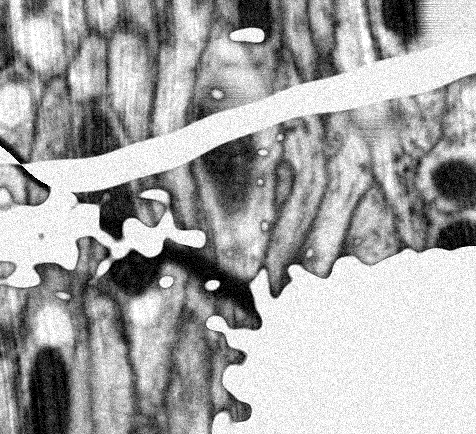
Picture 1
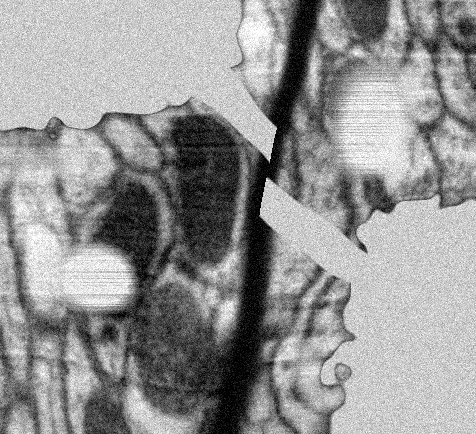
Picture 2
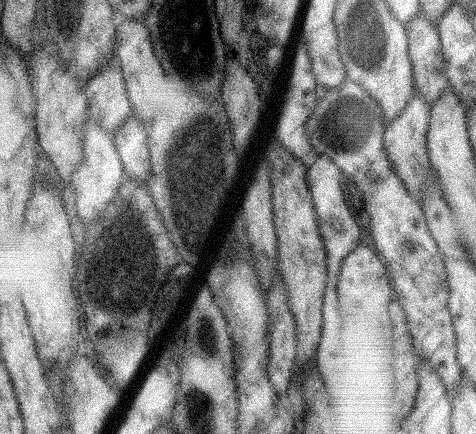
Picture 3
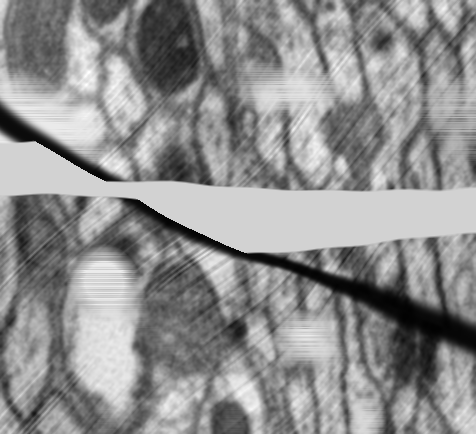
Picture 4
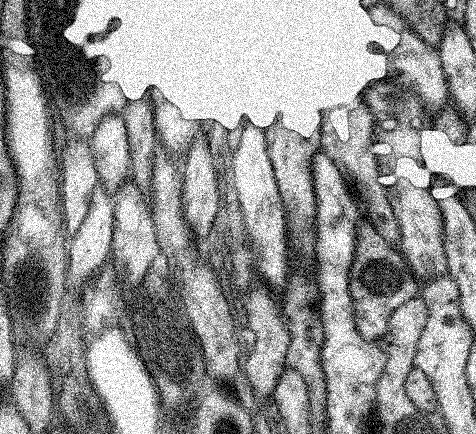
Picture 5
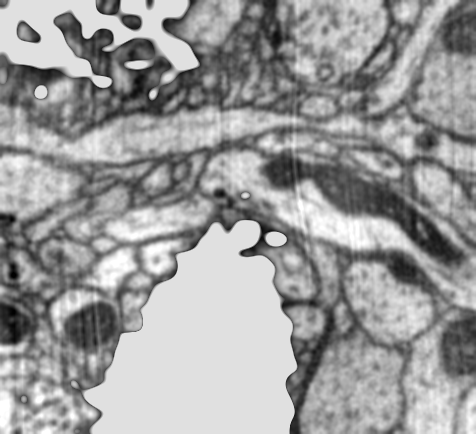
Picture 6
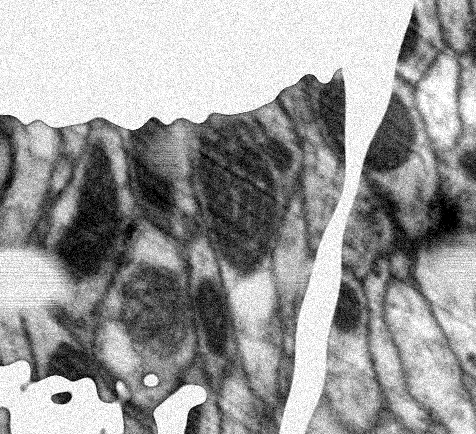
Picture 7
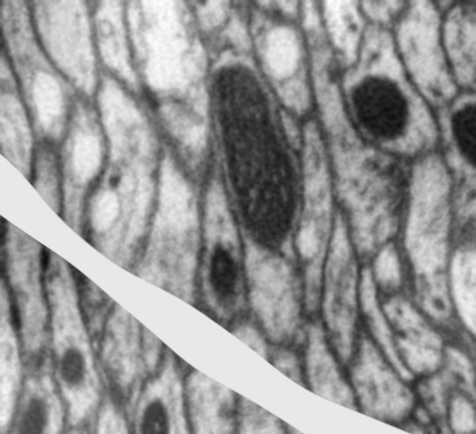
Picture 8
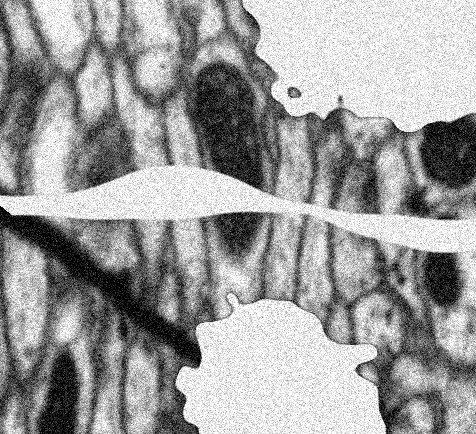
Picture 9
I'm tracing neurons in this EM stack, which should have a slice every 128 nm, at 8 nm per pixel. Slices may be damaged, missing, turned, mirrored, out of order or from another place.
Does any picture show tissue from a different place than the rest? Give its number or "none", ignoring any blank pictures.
6

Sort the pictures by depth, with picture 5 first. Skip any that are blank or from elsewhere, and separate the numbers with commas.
5, 4, 3, 2, 7, 8, 9, 1

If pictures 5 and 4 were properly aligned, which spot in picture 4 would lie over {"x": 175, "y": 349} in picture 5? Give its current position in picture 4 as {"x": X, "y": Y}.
{"x": 189, "y": 333}

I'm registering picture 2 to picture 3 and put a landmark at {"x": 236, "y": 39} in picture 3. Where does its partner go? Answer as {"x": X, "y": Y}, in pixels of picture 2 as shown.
{"x": 256, "y": 10}

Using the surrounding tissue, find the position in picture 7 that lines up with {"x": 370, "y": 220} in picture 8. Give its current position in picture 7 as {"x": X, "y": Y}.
{"x": 370, "y": 234}

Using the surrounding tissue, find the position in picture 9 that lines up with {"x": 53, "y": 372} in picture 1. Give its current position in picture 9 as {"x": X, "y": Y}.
{"x": 65, "y": 362}

